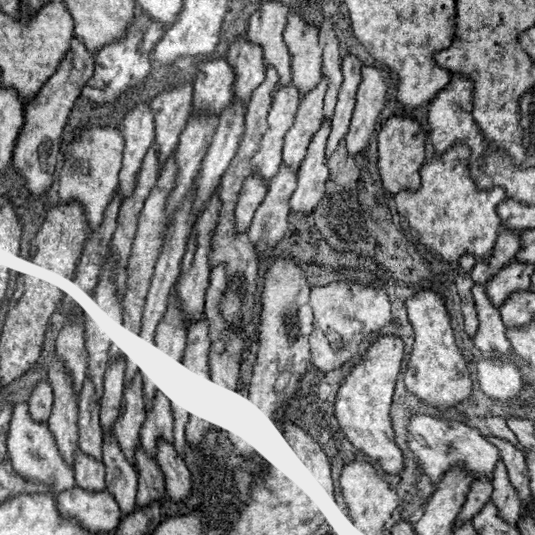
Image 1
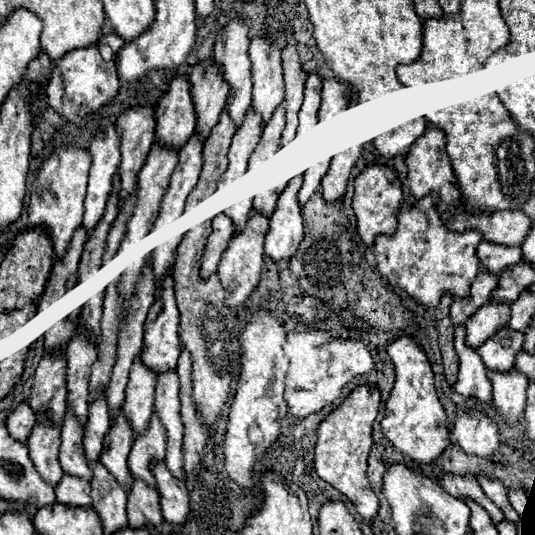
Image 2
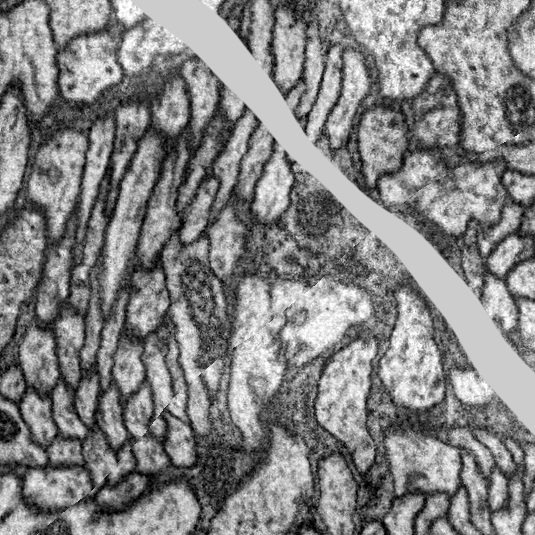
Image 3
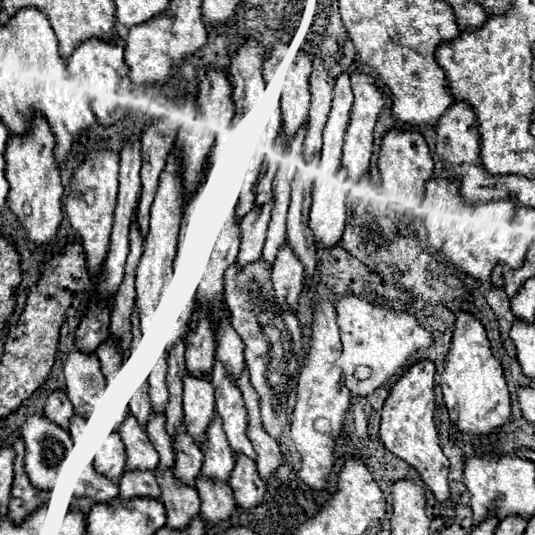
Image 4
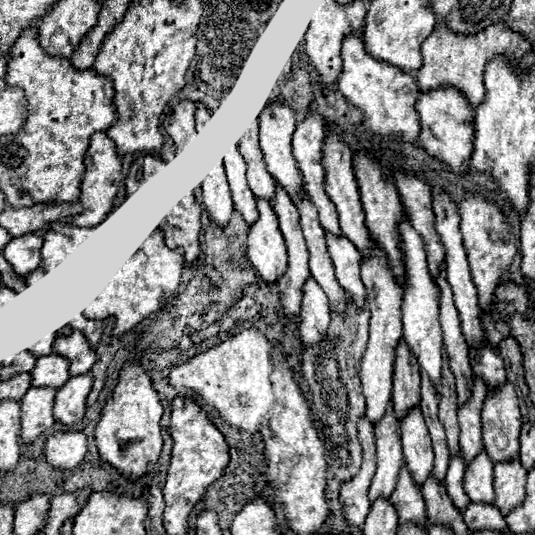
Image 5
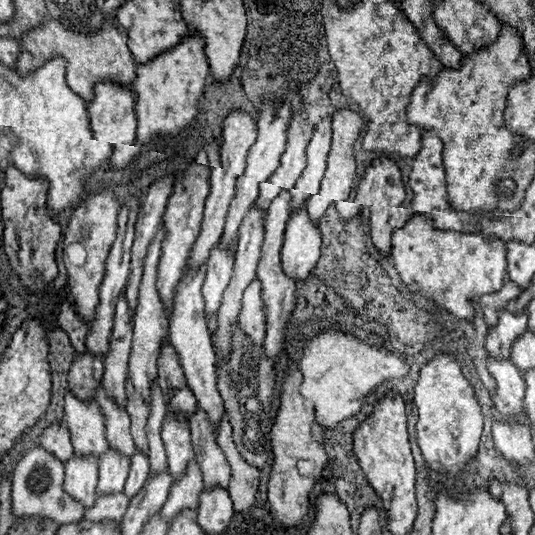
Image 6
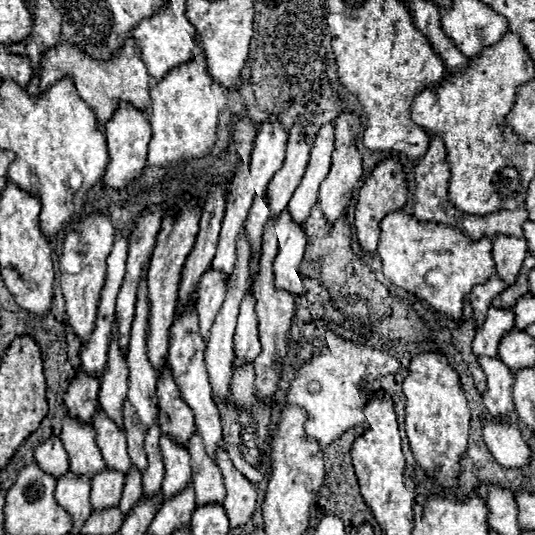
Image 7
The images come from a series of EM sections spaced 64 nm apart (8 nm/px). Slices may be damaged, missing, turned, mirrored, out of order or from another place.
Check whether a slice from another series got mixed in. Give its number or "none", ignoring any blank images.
none

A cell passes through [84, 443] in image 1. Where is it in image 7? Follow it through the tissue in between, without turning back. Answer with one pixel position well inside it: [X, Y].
[107, 487]

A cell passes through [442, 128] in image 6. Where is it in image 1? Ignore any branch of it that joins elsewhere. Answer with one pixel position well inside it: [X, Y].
[518, 109]

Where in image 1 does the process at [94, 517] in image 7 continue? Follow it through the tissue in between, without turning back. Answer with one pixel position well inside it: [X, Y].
[90, 476]

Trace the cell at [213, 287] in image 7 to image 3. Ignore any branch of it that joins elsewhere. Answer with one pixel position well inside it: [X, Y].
[196, 216]

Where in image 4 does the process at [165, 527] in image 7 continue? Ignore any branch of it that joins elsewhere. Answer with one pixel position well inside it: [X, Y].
[220, 461]

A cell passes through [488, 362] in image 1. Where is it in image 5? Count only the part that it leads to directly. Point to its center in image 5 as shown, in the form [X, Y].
[64, 449]

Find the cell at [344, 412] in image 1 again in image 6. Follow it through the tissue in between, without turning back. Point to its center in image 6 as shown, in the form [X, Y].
[382, 443]

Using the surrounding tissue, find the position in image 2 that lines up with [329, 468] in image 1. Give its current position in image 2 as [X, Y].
[304, 500]

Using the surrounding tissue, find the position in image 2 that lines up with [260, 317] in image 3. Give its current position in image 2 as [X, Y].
[274, 369]

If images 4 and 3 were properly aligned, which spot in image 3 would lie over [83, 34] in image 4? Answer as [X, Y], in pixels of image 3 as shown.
[81, 34]

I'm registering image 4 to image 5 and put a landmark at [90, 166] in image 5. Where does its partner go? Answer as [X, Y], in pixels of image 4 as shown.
[469, 144]

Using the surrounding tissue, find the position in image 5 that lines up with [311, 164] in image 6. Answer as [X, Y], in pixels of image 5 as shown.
[241, 184]

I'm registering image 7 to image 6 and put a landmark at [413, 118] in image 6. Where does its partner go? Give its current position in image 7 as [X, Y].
[418, 111]

